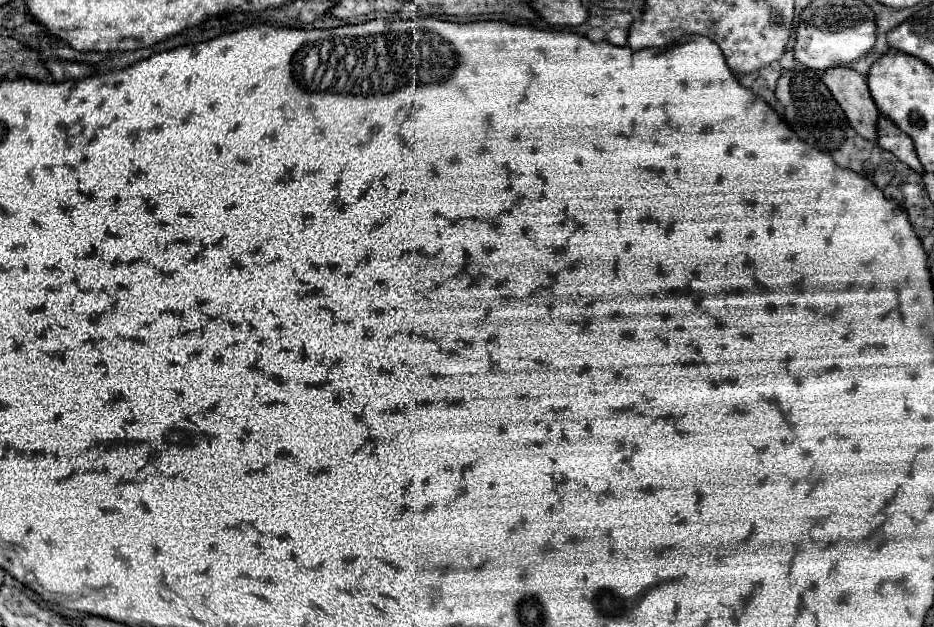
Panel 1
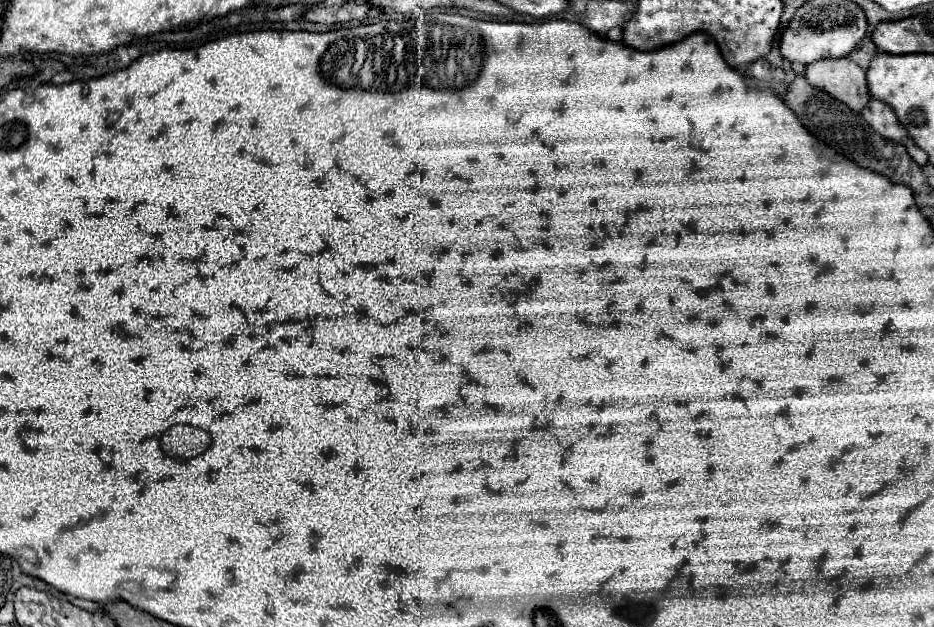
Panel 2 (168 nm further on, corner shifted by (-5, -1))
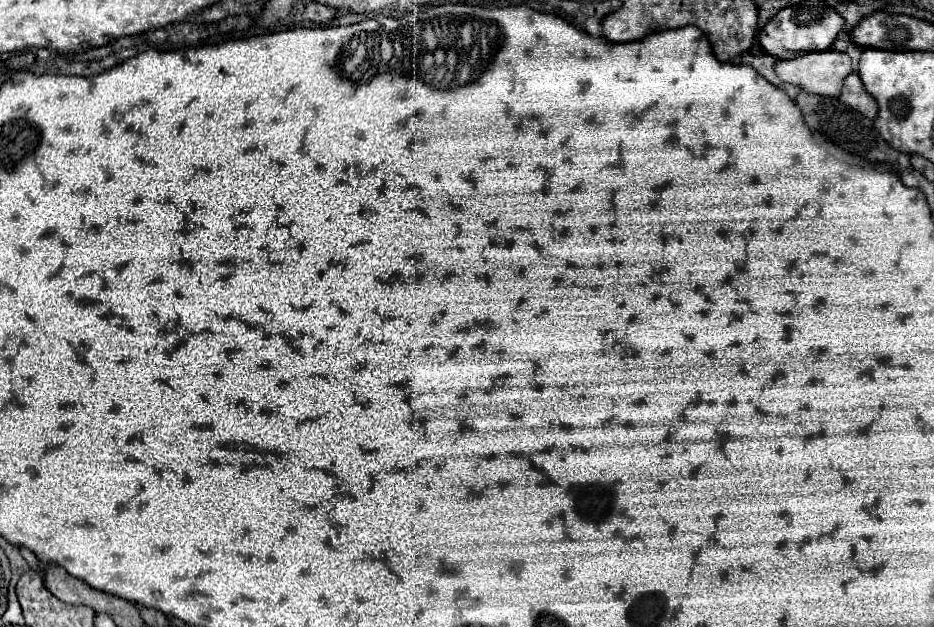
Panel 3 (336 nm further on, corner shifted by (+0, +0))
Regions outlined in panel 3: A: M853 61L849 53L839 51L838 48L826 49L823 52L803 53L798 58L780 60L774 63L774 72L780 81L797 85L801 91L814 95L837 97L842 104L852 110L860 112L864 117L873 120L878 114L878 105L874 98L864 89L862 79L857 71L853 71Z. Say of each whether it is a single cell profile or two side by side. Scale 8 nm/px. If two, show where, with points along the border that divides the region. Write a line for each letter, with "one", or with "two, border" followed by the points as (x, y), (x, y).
A: two, border (853, 71), (843, 79), (838, 96)

